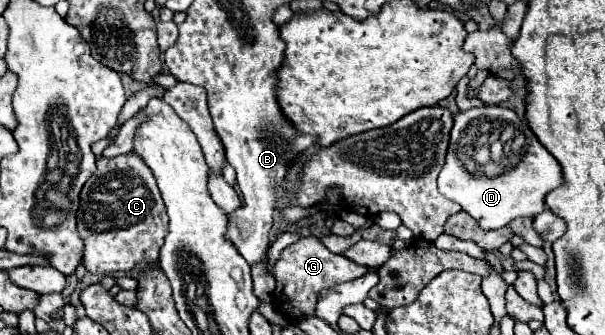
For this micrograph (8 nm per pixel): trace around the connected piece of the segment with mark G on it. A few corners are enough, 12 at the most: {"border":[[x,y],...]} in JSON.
{"border":[[314,235],[282,251],[272,305],[312,315],[318,293],[366,275]]}

